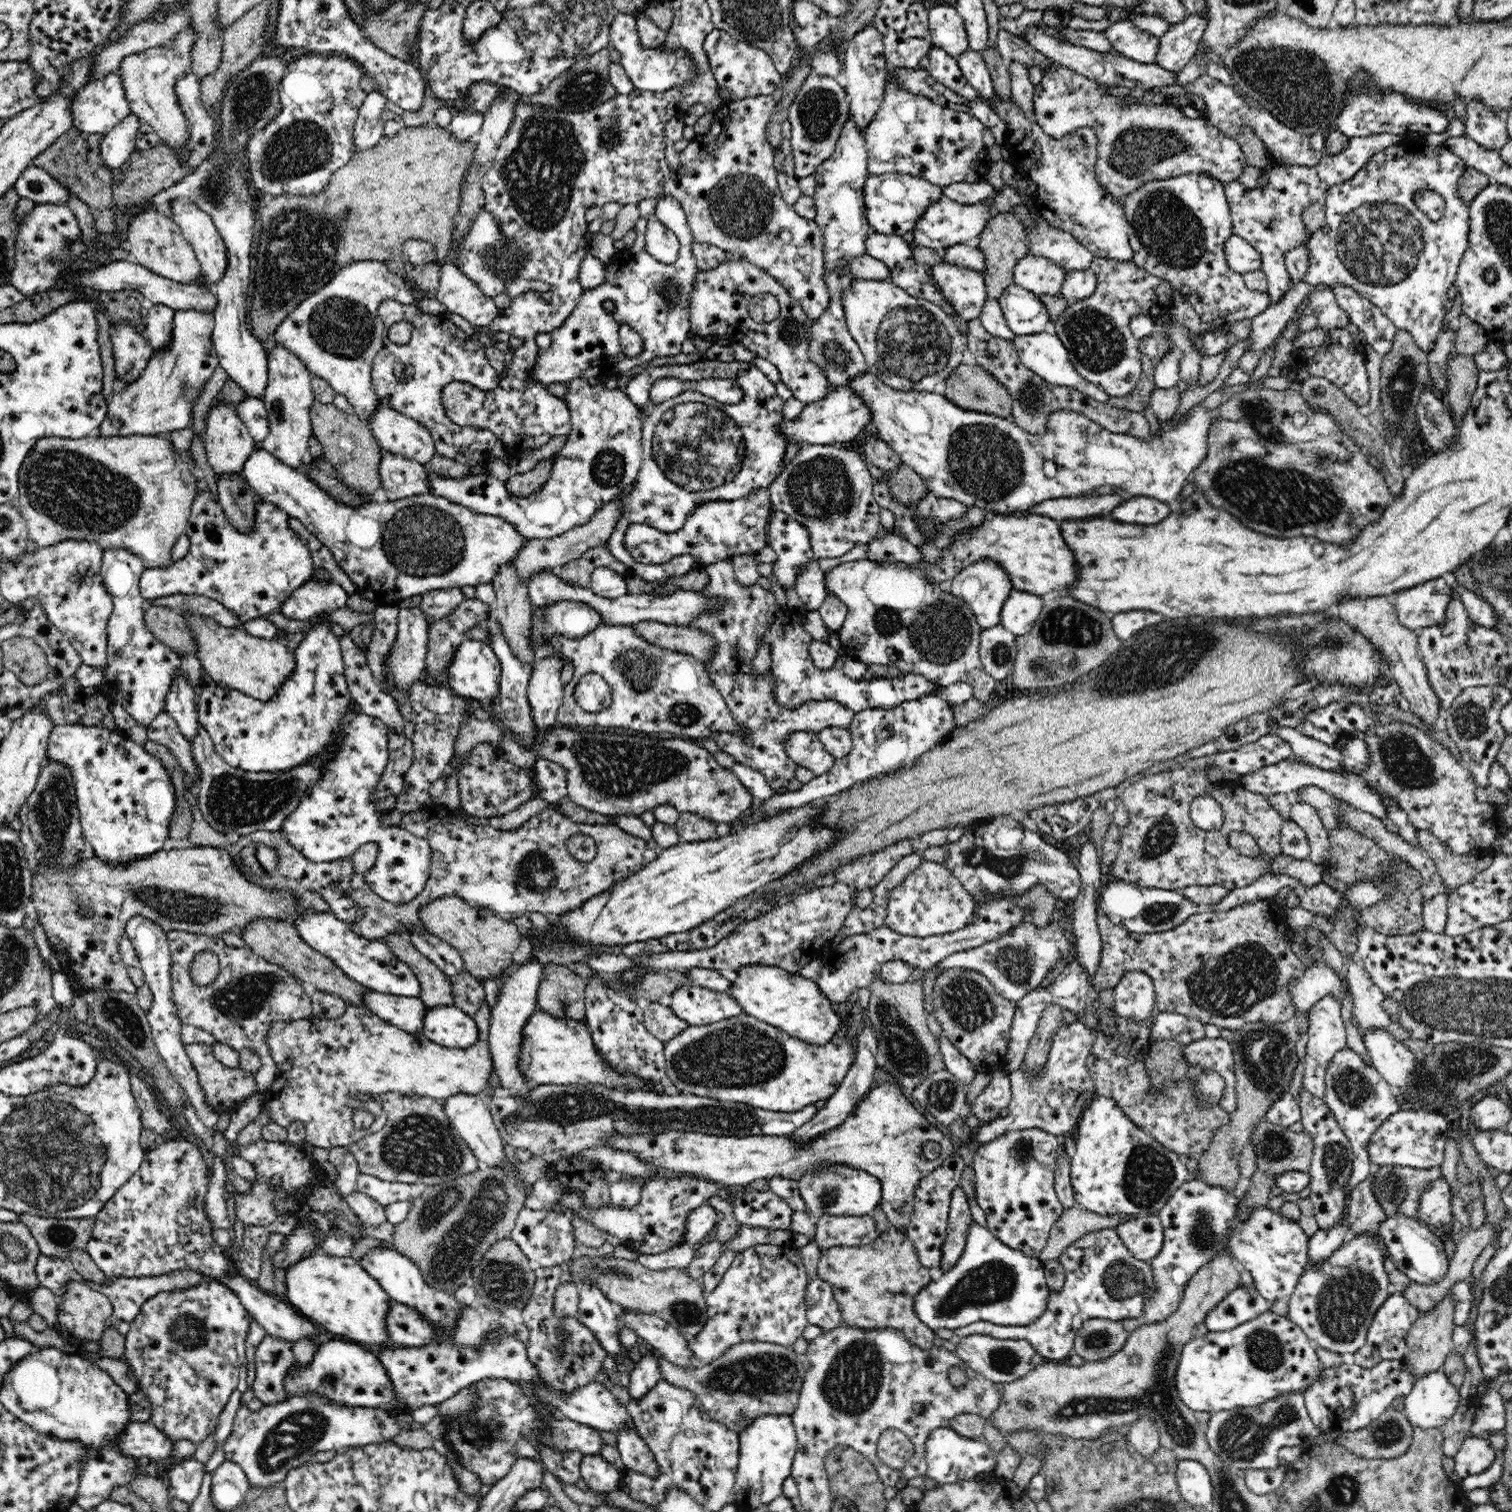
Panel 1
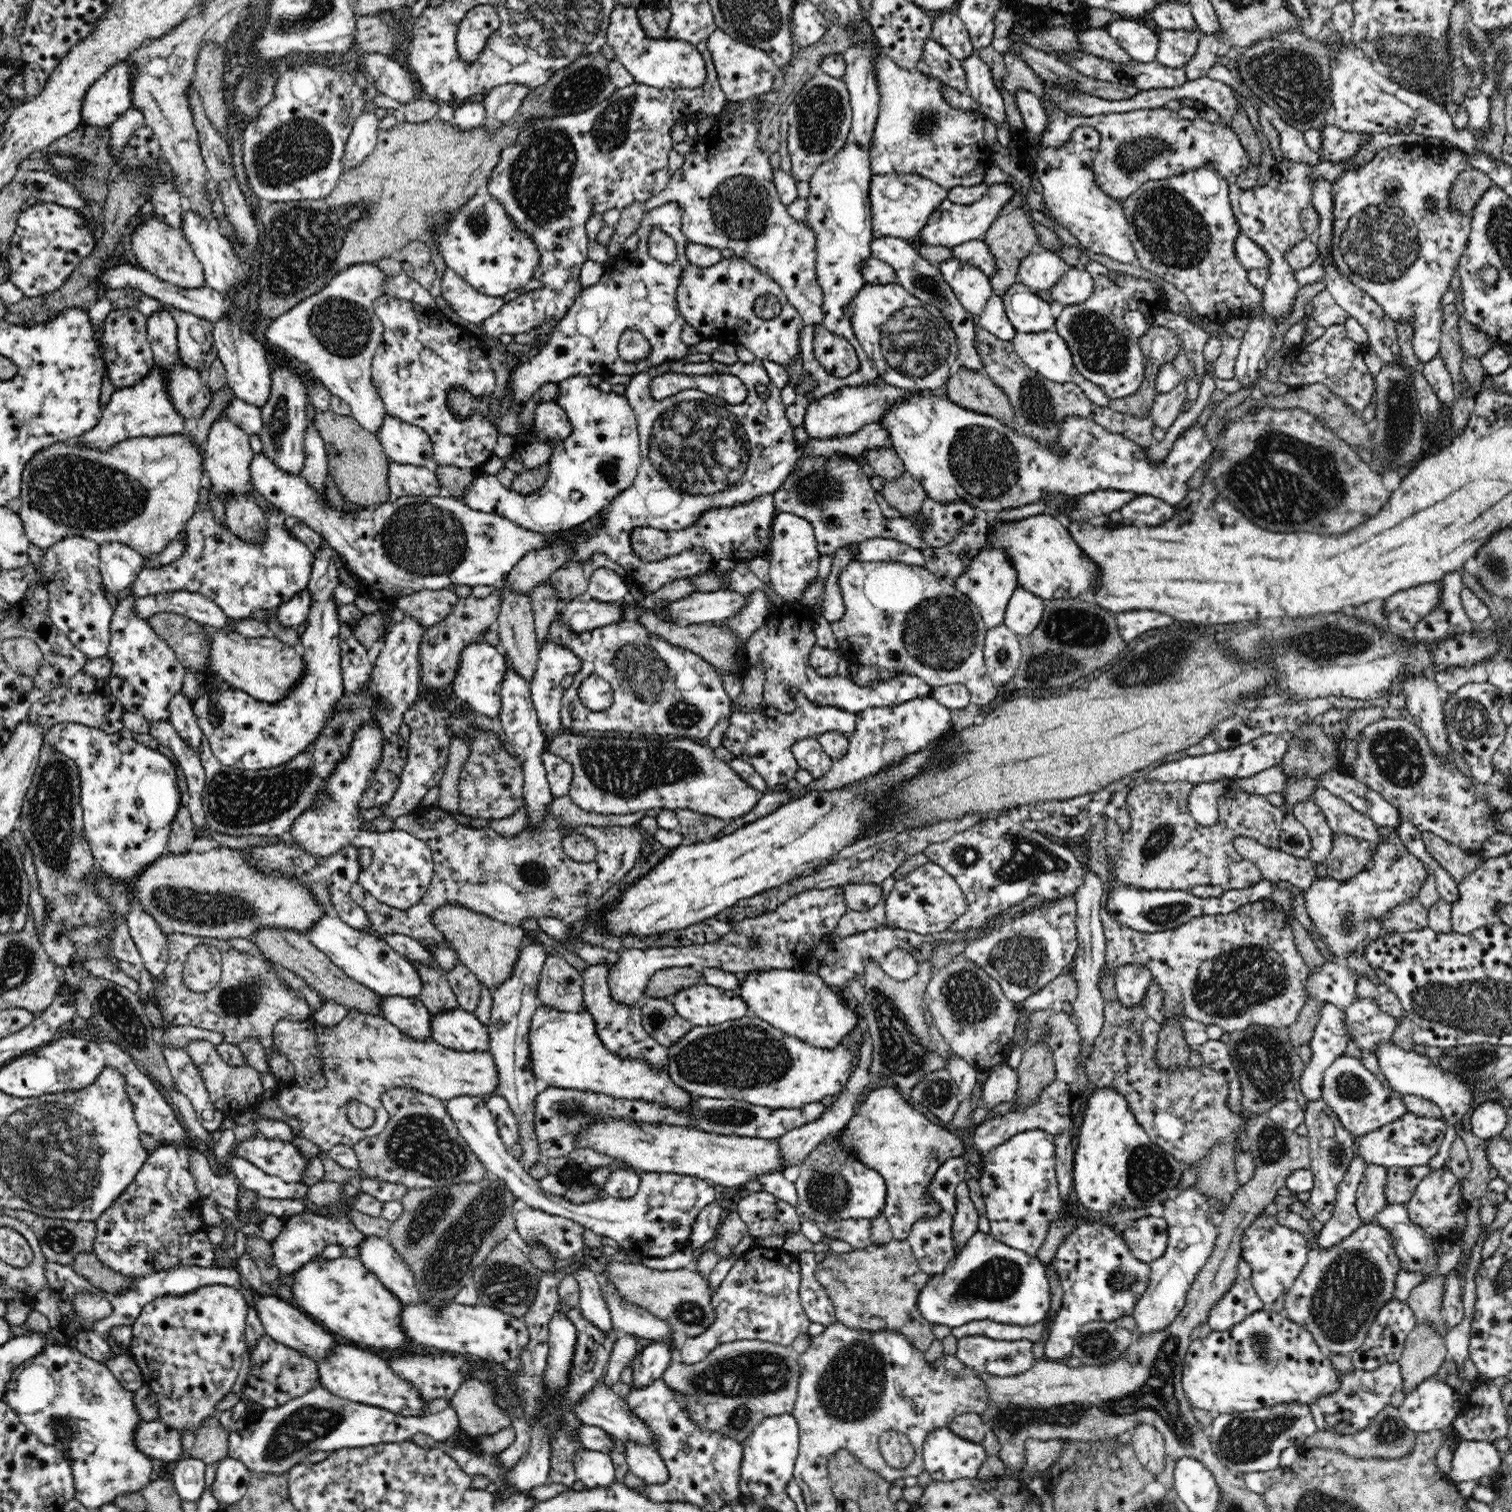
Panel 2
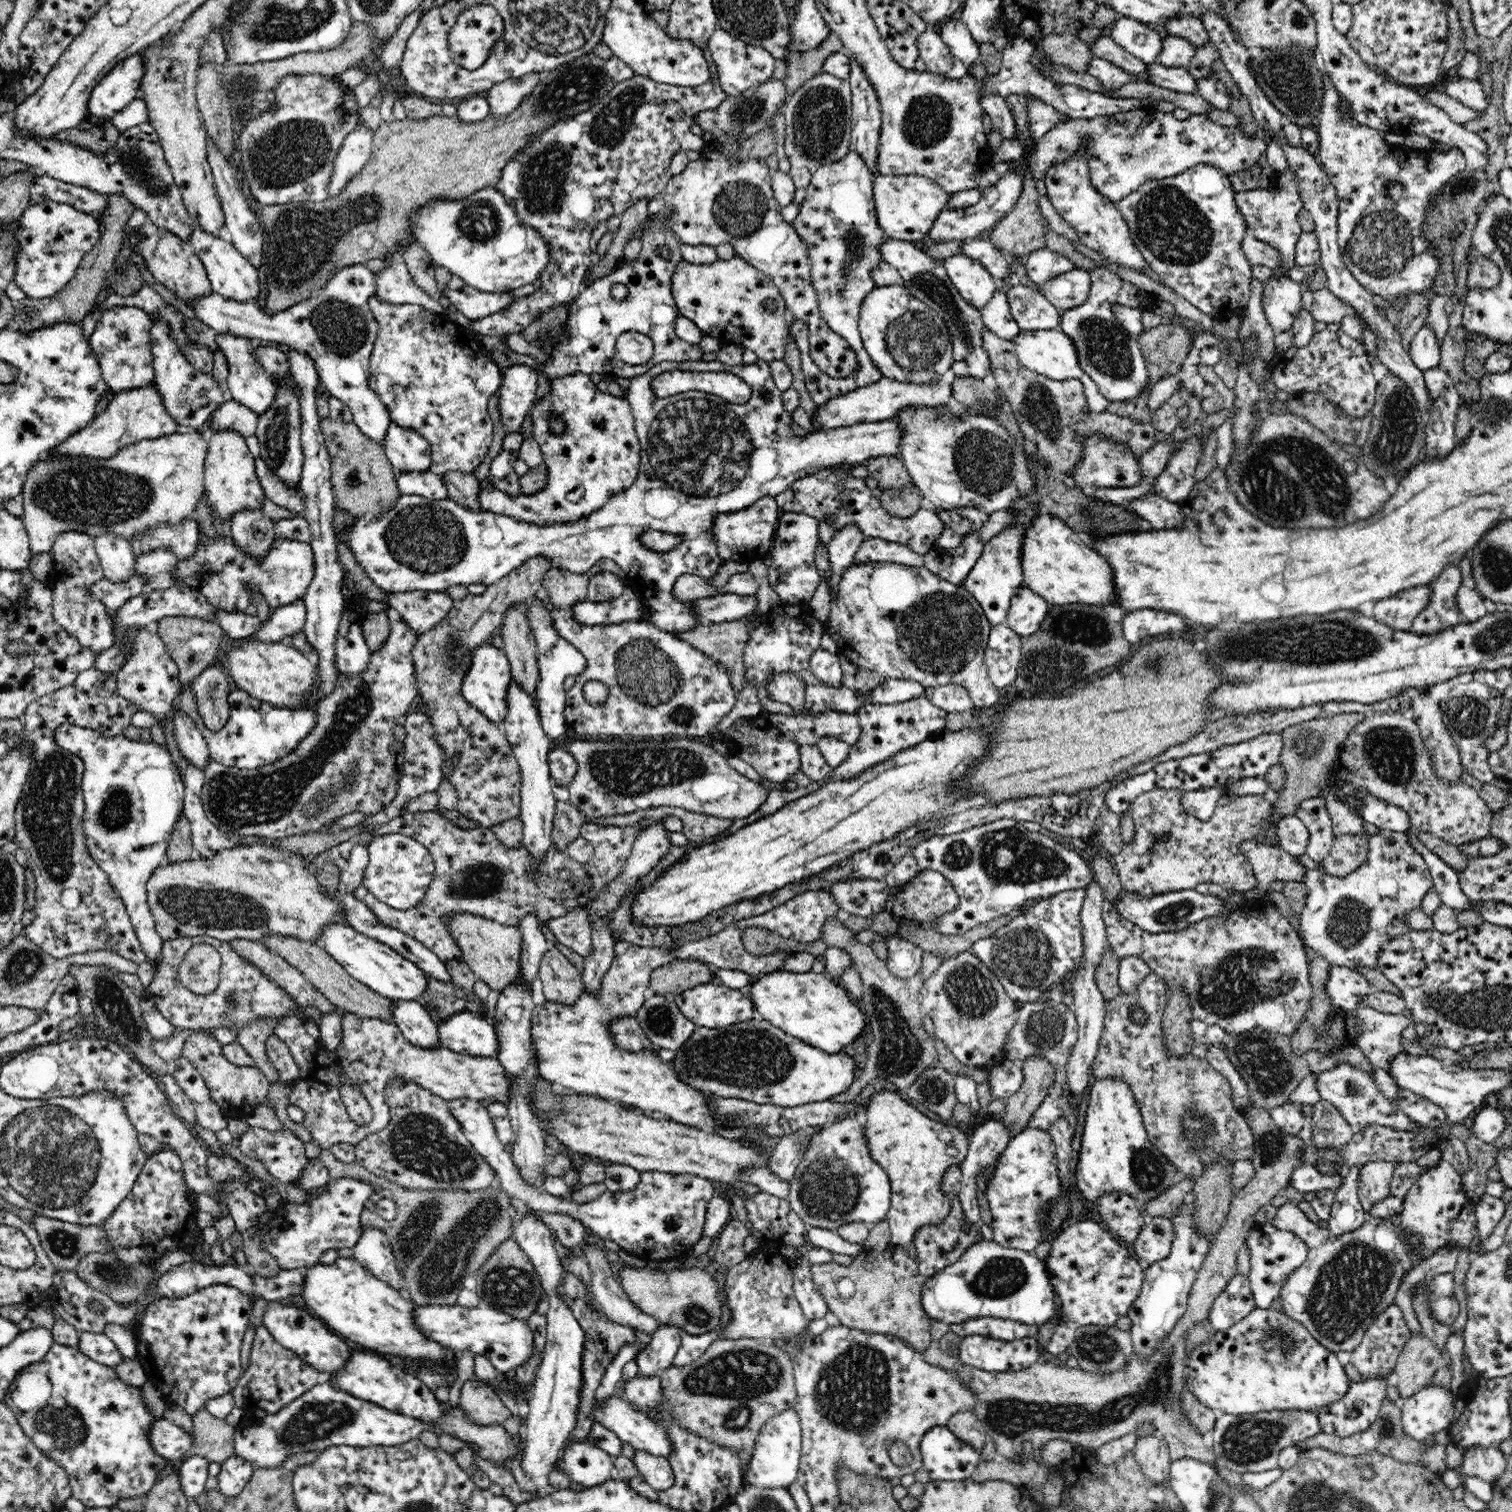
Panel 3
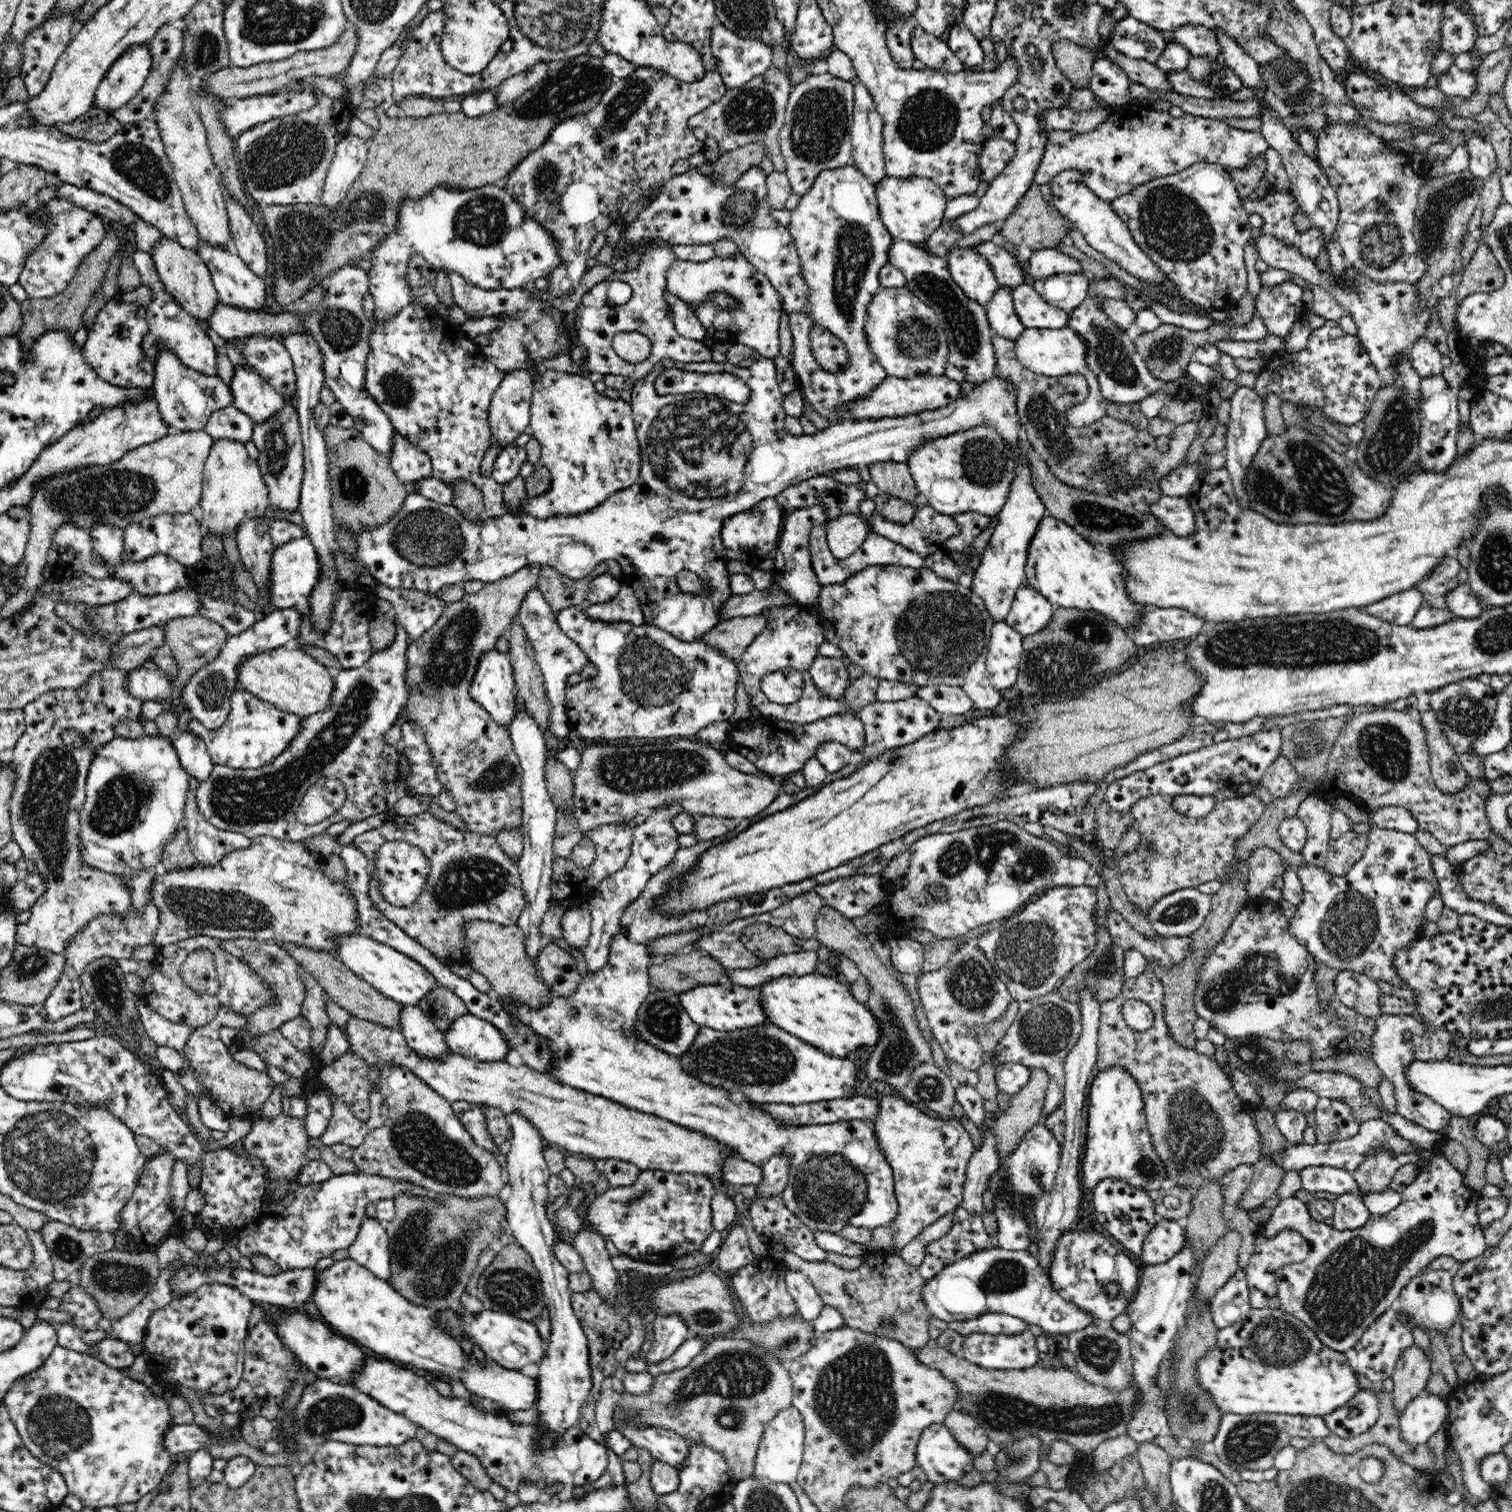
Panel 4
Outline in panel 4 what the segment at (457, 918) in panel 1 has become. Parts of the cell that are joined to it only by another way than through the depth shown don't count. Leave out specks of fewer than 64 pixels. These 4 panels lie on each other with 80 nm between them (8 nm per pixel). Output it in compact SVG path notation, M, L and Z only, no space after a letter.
M472 919L466 921L464 944L468 949L470 967L485 976L501 999L510 997L516 1006L527 1004L532 1009L544 1006L554 997L546 983L538 977L537 962L530 961L524 947L524 933L516 925L504 926L496 922Z

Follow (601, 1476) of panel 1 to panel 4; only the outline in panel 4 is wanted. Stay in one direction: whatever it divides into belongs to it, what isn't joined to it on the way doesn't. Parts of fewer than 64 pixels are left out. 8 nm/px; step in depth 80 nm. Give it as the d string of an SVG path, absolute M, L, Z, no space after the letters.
M370 1354L364 1358L364 1370L358 1374L353 1386L382 1406L404 1415L419 1427L458 1447L458 1451L477 1456L492 1482L497 1482L507 1492L517 1492L524 1479L545 1488L555 1482L574 1486L592 1484L608 1466L607 1449L584 1435L577 1425L557 1439L552 1449L534 1449L534 1444L544 1434L541 1426L511 1423L507 1413L485 1412L478 1410L469 1400L452 1395L444 1397L436 1391L433 1379L425 1373L410 1371L379 1356Z

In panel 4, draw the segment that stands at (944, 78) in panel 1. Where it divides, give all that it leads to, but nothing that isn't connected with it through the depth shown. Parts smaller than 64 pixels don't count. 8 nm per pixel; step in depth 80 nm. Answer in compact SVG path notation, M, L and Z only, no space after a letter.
M917 26L910 34L910 45L914 56L932 70L946 70L956 74L966 68L952 52L945 40L938 39Z

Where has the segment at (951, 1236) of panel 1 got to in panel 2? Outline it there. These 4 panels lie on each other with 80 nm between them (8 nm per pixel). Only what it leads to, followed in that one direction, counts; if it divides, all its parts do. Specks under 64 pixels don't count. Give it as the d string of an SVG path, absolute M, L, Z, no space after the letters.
M963 1181L956 1187L956 1214L952 1223L952 1238L956 1254L968 1239L978 1230L978 1211L968 1195L968 1187Z

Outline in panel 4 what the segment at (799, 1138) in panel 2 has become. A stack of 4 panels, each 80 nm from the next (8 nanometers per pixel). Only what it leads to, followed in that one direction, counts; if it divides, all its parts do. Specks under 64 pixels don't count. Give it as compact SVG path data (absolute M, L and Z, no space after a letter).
M784 1153L773 1154L762 1166L762 1182L758 1184L756 1197L769 1197L782 1193L788 1184L790 1159Z

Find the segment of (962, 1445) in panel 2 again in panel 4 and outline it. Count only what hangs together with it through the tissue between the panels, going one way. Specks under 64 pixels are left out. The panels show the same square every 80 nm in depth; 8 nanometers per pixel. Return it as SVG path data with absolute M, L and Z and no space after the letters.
M944 1423L931 1424L920 1436L916 1460L932 1483L960 1480L974 1471L974 1458L950 1433Z

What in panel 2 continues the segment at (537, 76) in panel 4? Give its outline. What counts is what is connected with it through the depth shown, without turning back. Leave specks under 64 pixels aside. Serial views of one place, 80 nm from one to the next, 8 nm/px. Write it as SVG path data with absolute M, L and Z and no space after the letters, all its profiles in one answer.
M500 84L489 90L483 98L485 106L486 131L498 133L502 126L518 112L522 101L530 92L527 86L521 84Z

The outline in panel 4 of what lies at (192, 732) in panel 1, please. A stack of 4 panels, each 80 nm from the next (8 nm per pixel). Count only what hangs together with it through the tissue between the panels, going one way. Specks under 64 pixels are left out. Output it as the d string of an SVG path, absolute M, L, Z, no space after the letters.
M190 729L181 732L174 743L177 755L185 771L202 782L212 772L214 762L200 735L194 735Z

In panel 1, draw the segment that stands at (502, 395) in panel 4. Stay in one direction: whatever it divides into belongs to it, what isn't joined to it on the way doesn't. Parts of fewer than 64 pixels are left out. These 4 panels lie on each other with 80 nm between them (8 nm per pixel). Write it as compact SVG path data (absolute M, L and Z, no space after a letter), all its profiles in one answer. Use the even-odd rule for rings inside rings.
M666 195L660 197L652 214L678 237L680 243L678 258L672 264L664 264L650 255L645 249L646 219L640 217L635 224L637 232L635 241L622 250L616 250L607 264L604 282L596 288L584 289L572 314L562 322L562 326L552 330L552 345L548 350L540 353L537 358L537 368L533 373L535 382L548 386L556 382L566 384L576 378L588 380L596 377L603 380L614 375L626 374L635 366L641 366L656 357L676 356L682 352L682 343L688 340L691 334L688 298L694 290L694 280L699 270L696 266L696 257L692 253L694 237L692 237L692 231L688 229L686 213L676 198ZM620 324L628 324L638 331L638 335L644 340L644 350L638 356L628 357L622 352L619 339Z

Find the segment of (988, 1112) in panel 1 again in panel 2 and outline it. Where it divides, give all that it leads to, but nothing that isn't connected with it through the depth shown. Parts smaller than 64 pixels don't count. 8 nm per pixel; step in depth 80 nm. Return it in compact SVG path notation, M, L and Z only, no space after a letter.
M1007 1062L996 1065L989 1070L988 1078L983 1084L979 1105L992 1112L999 1104L1012 1102L1018 1087L1017 1071L1010 1068Z

